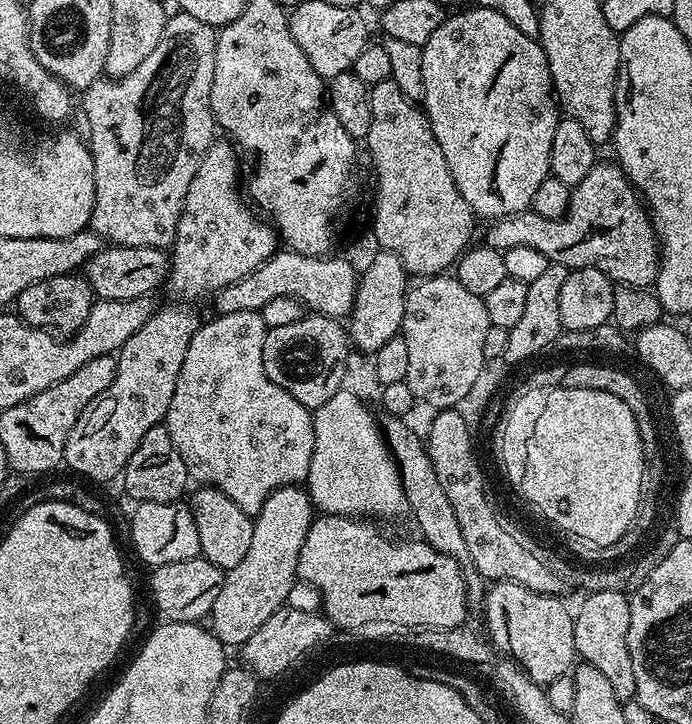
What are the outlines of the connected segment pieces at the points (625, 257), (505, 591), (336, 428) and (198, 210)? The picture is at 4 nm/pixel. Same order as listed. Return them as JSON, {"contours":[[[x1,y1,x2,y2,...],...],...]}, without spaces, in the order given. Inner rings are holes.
{"contours":[[[598,162,572,188,572,201,568,212,558,218,542,218,530,210,503,216,501,220,493,220,487,225,487,247,506,249,514,246,531,246,538,254,546,254,548,261,574,268,597,268,602,270,613,282,648,288,655,285,656,275,660,269,660,246,656,232,652,228,652,218,648,215,647,207,635,188,626,178,626,174,615,162]],[[502,580,487,589,482,605,484,620,492,635,491,643,496,648,500,647,535,684,541,686,554,682,554,678,569,675,578,660,574,646,573,613,570,608,568,612,560,599,559,595,547,596]],[[341,390,334,394,334,398,330,398,330,402,322,402,320,408,315,409,312,425,314,426,314,454,310,458,310,470,306,481,306,491,308,497,312,500,312,507,317,513,325,516,353,516,355,518,376,518,374,516,396,516,401,511,405,511,406,505,404,502,404,486,400,481,400,471,396,465,396,459,393,458,391,450,388,448,388,443,384,440,384,434,381,425,376,424,376,420,372,417,372,412,349,390]],[[217,139,206,150,198,166,198,174,194,174,194,182,190,182,190,190,186,190,186,202,182,202,182,214,178,218,176,237,170,249,166,281,166,289,168,288,169,294,176,300,215,297,216,293,221,292,226,286,258,270,258,266,262,266,262,262,266,262,278,250,276,229,259,215,252,216,253,209,242,195,241,185,240,188,236,185,236,175,240,172,239,166,236,165,236,156,238,157,237,149,227,139]]]}

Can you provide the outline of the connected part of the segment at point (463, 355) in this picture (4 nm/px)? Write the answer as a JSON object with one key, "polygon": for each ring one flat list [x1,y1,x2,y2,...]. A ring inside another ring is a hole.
{"polygon":[[455,275,430,276,409,287,408,295,404,298,404,317,400,330,406,342,406,350,410,353,406,381,421,405,429,404,432,410,452,410,466,397,484,364,486,330,491,327,483,296,470,294,470,290,466,290,466,286,462,286]]}

